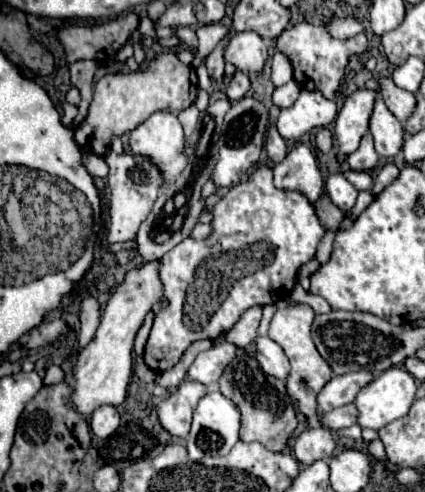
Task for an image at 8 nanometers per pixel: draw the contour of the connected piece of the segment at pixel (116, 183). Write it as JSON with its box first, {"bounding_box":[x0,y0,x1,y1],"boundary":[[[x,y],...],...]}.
{"bounding_box":[104,150,166,244],"boundary":[[[110,150],[104,158],[106,158],[106,164],[110,166],[108,186],[112,190],[108,242],[114,244],[114,242],[124,242],[124,240],[134,240],[136,230],[140,228],[140,224],[144,222],[144,218],[148,218],[152,210],[152,202],[156,202],[162,190],[162,184],[166,184],[164,174],[150,158],[144,158],[140,154],[132,154],[132,152],[116,154],[114,150]]]}

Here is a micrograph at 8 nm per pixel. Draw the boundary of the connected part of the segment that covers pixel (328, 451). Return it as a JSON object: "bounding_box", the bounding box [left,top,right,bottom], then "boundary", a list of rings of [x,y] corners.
{"bounding_box":[294,428,336,466],"boundary":[[[306,428],[294,444],[294,454],[298,458],[300,464],[308,466],[316,460],[330,460],[334,456],[334,448],[336,448],[336,440],[334,434],[324,428]]]}

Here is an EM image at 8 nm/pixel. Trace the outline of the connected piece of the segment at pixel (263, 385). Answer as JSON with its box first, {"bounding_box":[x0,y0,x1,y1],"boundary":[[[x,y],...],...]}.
{"bounding_box":[220,348,298,452],"boundary":[[[238,348],[236,358],[228,364],[220,378],[220,392],[236,402],[242,412],[242,426],[240,426],[240,440],[242,442],[260,442],[264,448],[272,452],[282,452],[288,444],[288,438],[298,426],[294,402],[288,398],[286,384],[270,374],[260,370],[256,362],[254,348]]]}

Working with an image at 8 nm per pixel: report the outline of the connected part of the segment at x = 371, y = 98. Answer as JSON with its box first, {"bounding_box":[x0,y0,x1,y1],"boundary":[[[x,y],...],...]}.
{"bounding_box":[336,88,376,154],"boundary":[[[360,88],[350,94],[336,118],[336,144],[342,154],[350,154],[360,146],[360,140],[368,132],[368,118],[376,102],[376,90]]]}

